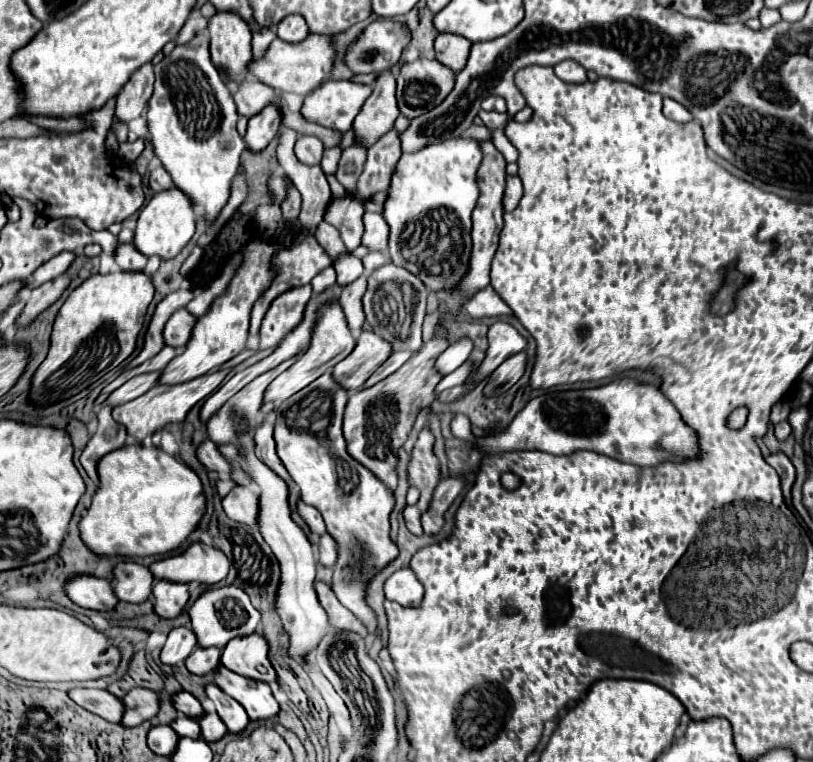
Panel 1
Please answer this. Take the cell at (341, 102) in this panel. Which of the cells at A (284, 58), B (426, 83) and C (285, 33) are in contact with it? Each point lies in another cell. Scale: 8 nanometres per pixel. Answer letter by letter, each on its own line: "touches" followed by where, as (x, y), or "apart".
A: touches (316, 87)
B: apart
C: apart

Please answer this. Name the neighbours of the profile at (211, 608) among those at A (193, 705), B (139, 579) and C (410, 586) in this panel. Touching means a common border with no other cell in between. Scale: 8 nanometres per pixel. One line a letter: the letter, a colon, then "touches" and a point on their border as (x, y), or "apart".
A: apart
B: apart
C: apart

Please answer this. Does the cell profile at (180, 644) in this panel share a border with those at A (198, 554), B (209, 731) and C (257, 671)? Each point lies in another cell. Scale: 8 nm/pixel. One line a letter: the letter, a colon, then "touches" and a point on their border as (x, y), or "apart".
A: apart
B: apart
C: apart

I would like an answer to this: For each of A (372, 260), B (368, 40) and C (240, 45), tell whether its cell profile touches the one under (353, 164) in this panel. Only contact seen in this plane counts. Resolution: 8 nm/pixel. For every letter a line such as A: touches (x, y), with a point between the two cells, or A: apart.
A: apart
B: apart
C: apart

